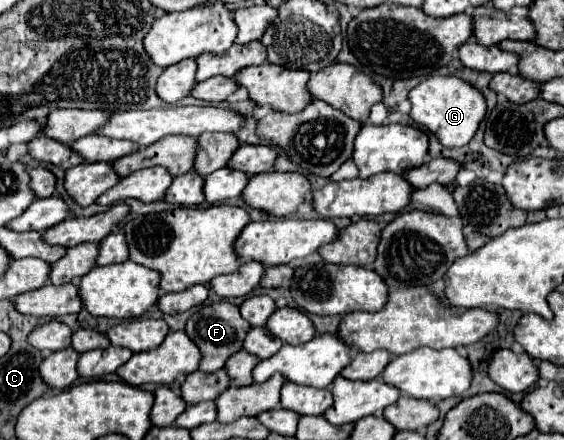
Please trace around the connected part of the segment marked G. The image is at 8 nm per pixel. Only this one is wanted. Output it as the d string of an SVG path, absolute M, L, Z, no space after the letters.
M436 75L436 77L424 79L410 91L408 99L412 103L412 111L410 111L412 119L416 123L422 123L432 133L436 133L440 143L446 147L466 145L474 137L482 119L486 117L484 95L474 85L462 81L460 77L452 77L452 75L448 77Z

